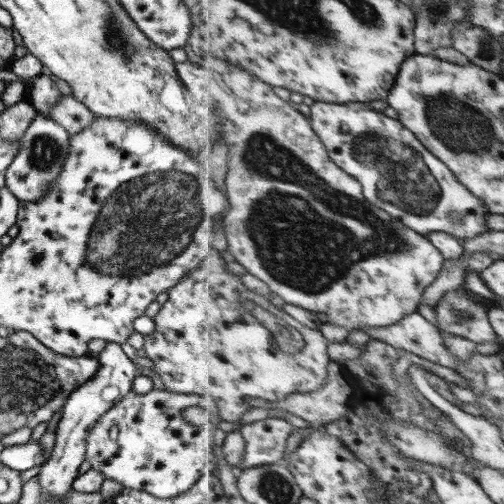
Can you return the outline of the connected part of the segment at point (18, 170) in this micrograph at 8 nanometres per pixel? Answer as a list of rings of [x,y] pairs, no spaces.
[[[44,115],[34,119],[22,138],[22,148],[12,159],[5,172],[5,187],[20,202],[36,203],[49,193],[70,151],[70,134],[65,128]]]

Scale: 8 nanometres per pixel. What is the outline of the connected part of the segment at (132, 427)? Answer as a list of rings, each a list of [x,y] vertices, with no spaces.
[[[154,388],[139,395],[131,389],[96,421],[88,433],[85,468],[96,469],[104,478],[116,480],[123,488],[146,491],[162,499],[174,498],[190,490],[200,477],[225,473],[220,445],[226,426],[220,412],[216,397],[206,399],[196,394],[170,392],[166,388]]]

